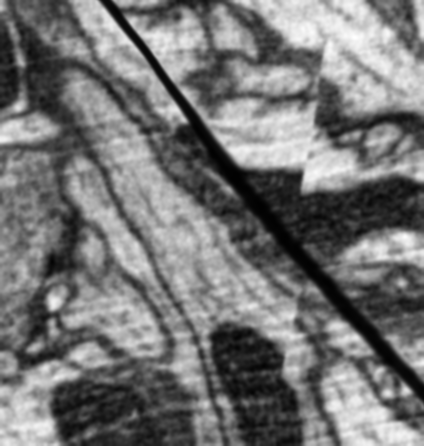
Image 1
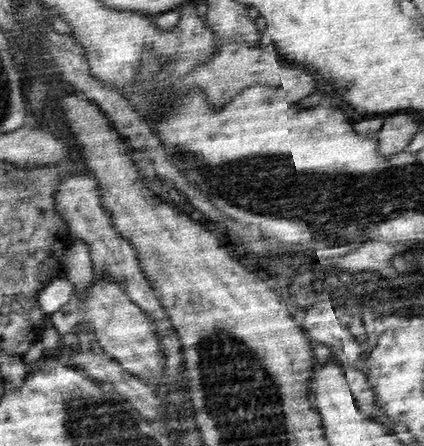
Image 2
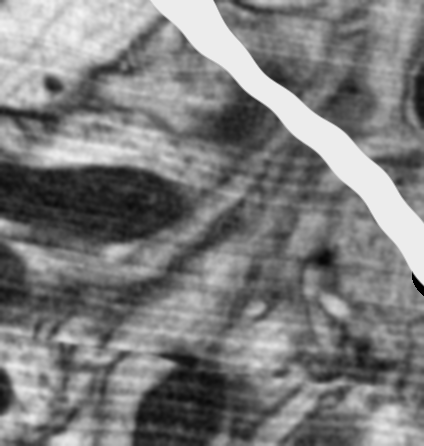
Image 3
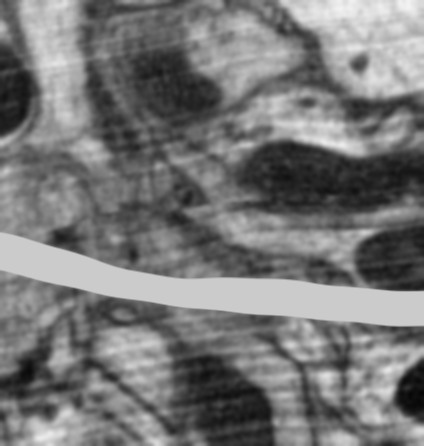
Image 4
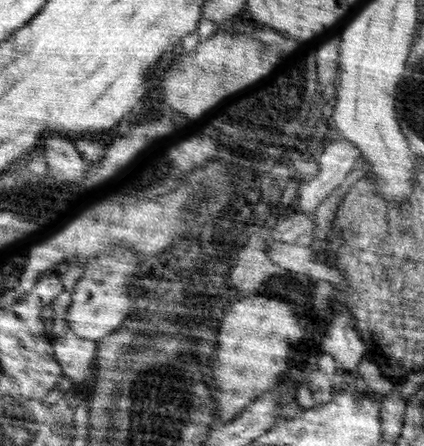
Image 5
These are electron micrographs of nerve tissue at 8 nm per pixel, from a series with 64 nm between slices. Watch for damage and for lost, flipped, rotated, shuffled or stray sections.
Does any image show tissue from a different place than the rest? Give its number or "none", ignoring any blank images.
none

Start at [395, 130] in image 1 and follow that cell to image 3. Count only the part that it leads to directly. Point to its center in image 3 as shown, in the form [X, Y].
[12, 138]

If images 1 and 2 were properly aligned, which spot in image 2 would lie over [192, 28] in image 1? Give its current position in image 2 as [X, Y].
[198, 27]

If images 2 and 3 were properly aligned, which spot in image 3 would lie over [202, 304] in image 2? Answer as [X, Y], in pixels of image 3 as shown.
[194, 323]

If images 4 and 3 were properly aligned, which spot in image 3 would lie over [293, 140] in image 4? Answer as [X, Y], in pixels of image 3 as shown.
[120, 164]

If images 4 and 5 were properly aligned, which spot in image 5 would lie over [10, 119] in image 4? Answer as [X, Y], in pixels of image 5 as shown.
[419, 124]

